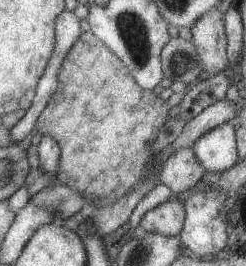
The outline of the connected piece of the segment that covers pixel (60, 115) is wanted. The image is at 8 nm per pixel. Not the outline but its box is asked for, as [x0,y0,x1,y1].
[35,31,170,209]

